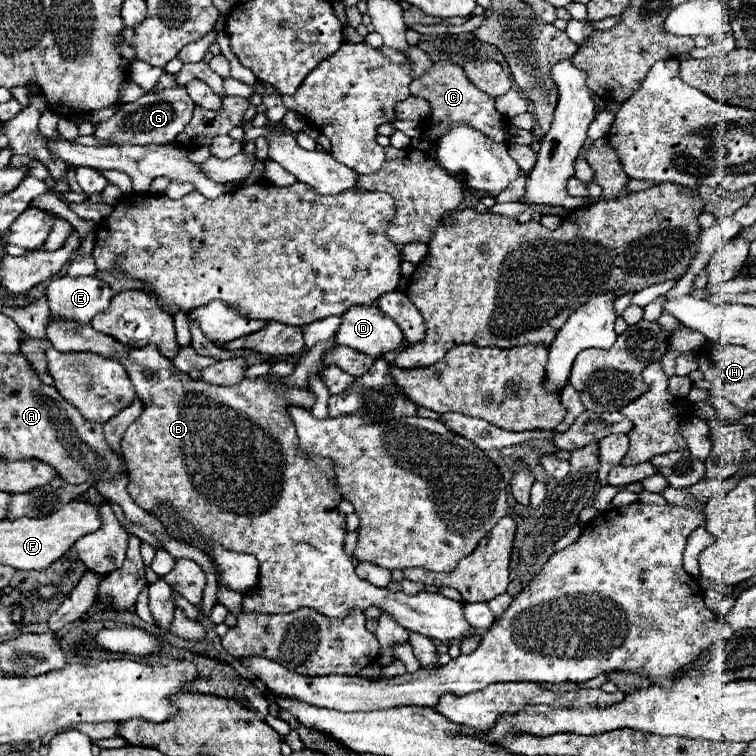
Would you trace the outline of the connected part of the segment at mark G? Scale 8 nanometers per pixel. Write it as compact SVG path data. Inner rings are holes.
M184 86L166 88L158 94L144 94L136 102L122 104L122 108L106 122L100 122L94 130L98 140L108 140L110 144L168 144L172 142L184 126L192 118L192 110L196 104L188 100L188 92Z

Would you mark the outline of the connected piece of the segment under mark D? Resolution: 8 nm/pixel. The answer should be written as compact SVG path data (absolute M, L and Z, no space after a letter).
M352 306L344 312L342 324L336 332L336 342L378 358L386 352L398 350L406 340L400 326L384 316L380 308Z

